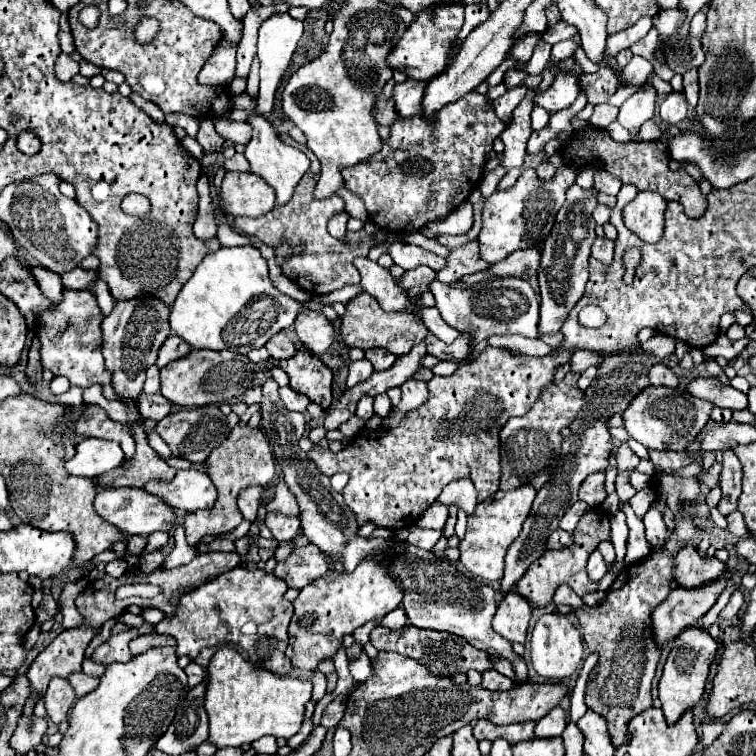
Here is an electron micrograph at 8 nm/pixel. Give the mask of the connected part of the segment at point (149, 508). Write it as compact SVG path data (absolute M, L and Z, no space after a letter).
M111 487L111 489L99 489L93 507L99 517L115 525L119 531L127 535L151 535L155 531L169 531L173 527L175 515L171 507L161 501L157 495L147 493L145 489L133 489L133 487Z

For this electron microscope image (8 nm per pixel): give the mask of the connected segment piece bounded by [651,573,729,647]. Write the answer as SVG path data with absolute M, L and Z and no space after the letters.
M729 573L725 579L717 579L717 583L711 583L709 587L699 589L671 589L669 597L659 603L653 609L651 623L653 623L653 639L657 647L663 647L665 643L677 639L685 627L695 627L697 621L715 605L717 597L725 589L725 583L729 579Z

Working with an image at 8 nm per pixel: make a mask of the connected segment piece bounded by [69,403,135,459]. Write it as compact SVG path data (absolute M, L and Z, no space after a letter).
M85 403L83 413L77 419L69 421L69 429L83 437L99 437L99 439L117 441L119 445L123 445L125 459L133 459L135 439L133 439L133 433L129 431L129 425L111 421L109 415L105 415L105 409L101 409L99 405Z

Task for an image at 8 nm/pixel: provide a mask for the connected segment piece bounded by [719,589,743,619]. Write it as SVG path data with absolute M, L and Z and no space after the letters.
M735 589L733 595L731 595L731 599L729 599L729 603L727 603L727 607L719 613L719 617L723 617L723 619L733 619L733 617L739 613L741 605L743 605L743 593L741 593L739 589Z

